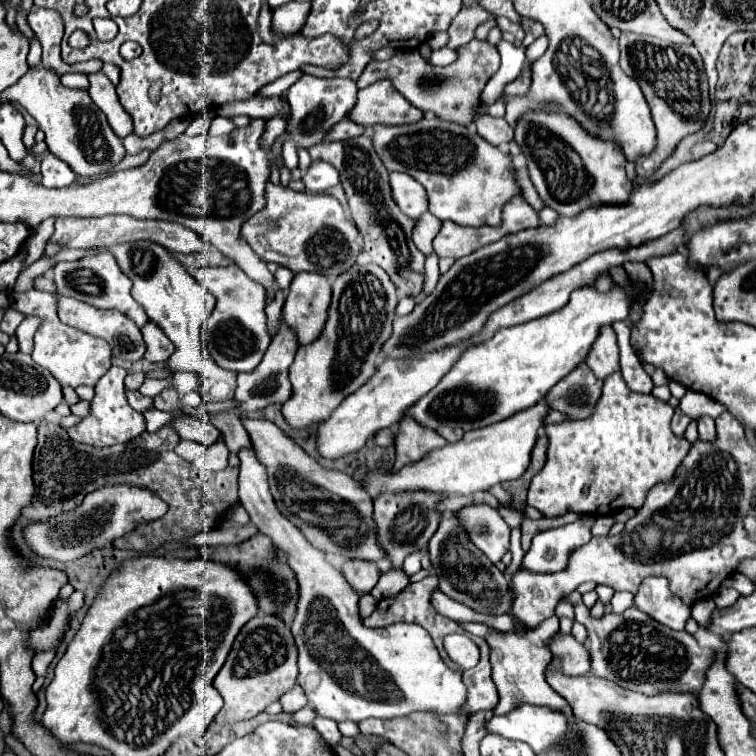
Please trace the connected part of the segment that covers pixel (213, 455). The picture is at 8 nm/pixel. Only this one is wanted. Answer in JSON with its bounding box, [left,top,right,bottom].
[193,441,229,473]

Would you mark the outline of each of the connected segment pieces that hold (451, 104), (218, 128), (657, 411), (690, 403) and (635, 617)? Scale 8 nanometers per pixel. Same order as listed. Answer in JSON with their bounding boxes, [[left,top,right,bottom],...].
[[357,39,499,125],[209,117,235,135],[529,371,691,517],[677,391,725,419],[567,591,715,695]]

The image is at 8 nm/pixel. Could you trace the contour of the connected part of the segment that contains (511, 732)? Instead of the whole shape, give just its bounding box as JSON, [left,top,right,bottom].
[485,705,567,753]

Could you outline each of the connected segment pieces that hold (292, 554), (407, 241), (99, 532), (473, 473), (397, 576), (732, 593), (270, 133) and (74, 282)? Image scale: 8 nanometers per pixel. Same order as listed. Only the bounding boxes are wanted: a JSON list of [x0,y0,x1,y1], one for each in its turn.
[[239,447,467,721],[309,135,425,297],[23,485,167,563],[363,397,549,499],[369,569,409,601],[715,587,739,607],[263,117,285,153],[53,253,147,327]]

